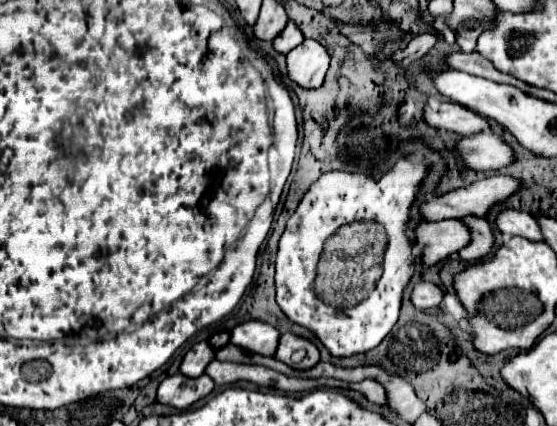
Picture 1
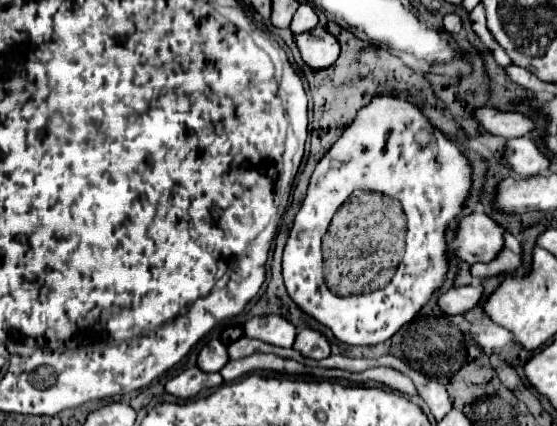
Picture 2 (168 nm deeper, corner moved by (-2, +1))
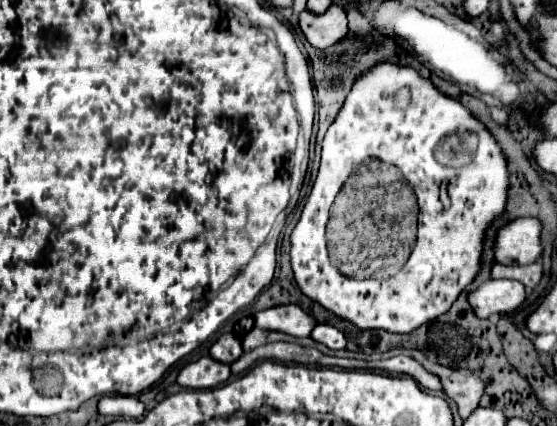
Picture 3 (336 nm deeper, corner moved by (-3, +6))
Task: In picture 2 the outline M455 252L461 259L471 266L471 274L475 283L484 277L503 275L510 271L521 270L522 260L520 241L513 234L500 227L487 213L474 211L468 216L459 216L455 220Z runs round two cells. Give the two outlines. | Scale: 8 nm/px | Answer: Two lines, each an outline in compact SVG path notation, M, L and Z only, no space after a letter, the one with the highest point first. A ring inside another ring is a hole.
M474 211L455 220L455 252L458 259L473 265L495 259L503 248L504 229L487 213Z
M508 231L503 234L503 248L499 253L496 253L495 259L491 261L476 262L471 265L471 274L475 283L479 283L484 277L493 275L503 275L510 271L521 270L522 260L520 241Z

